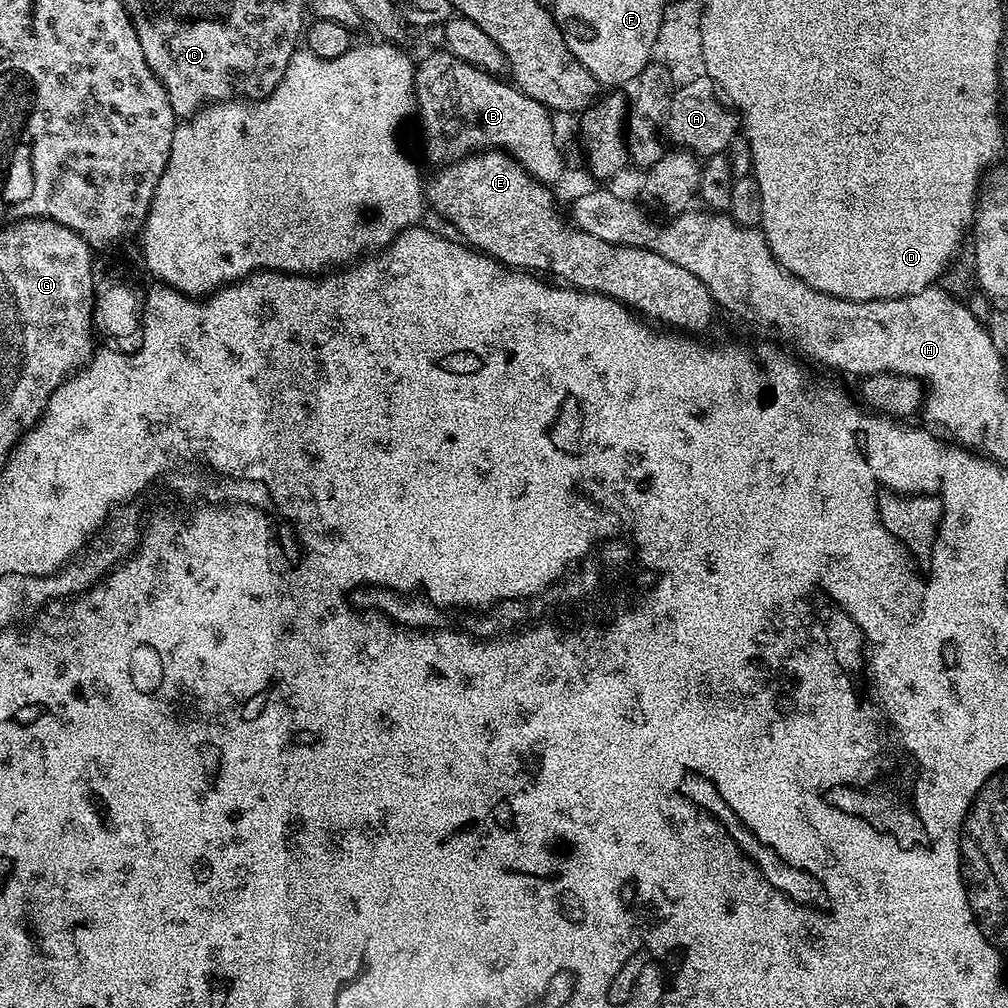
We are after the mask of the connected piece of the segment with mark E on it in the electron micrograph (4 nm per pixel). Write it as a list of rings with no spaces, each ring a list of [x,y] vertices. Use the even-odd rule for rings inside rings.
[[[499,150],[474,152],[471,156],[462,156],[451,161],[426,180],[426,204],[444,220],[449,220],[463,239],[475,251],[492,256],[502,264],[517,270],[531,270],[536,274],[553,272],[565,285],[588,292],[600,292],[603,296],[614,298],[618,303],[626,305],[633,312],[660,326],[672,330],[683,330],[688,334],[704,334],[712,324],[712,308],[714,301],[710,290],[690,270],[682,270],[682,266],[670,262],[670,258],[662,258],[649,248],[631,248],[625,244],[602,242],[593,234],[581,232],[567,219],[556,216],[556,200],[552,197],[553,189],[541,184],[523,168],[513,156]]]

